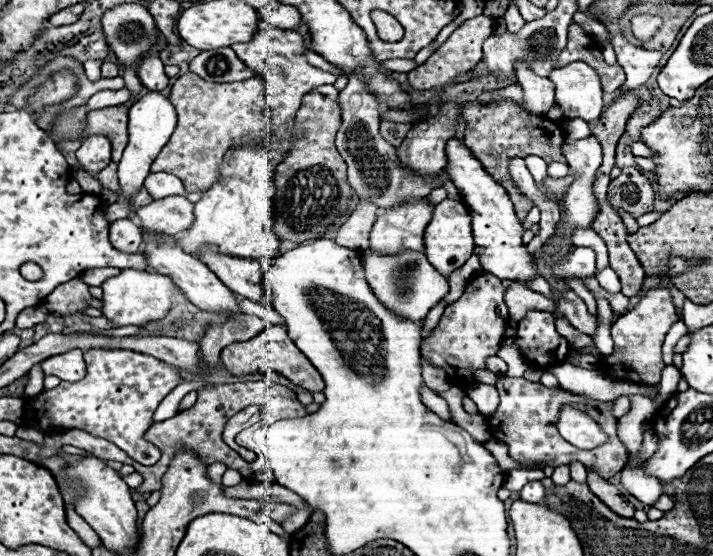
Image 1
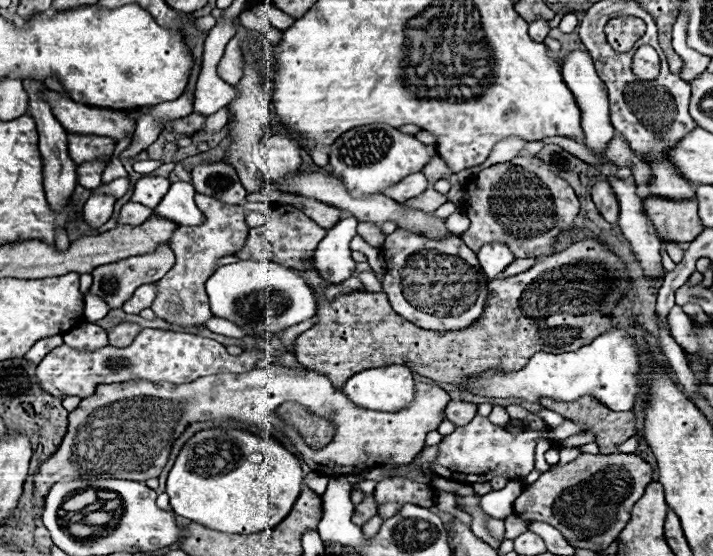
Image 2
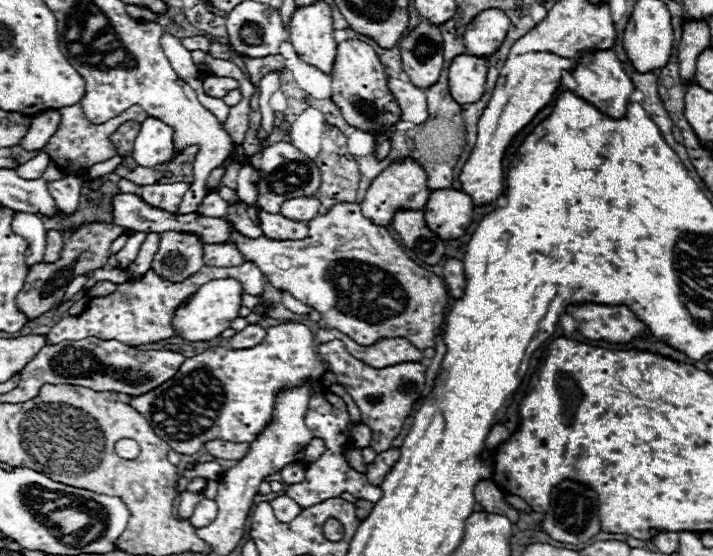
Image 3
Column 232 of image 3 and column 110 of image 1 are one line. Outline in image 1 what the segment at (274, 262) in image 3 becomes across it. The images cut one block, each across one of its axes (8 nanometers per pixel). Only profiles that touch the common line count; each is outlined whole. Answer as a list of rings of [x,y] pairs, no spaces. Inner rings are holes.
[[[124,218],[110,224],[110,242],[120,252],[138,252],[142,236],[138,226],[132,220]]]

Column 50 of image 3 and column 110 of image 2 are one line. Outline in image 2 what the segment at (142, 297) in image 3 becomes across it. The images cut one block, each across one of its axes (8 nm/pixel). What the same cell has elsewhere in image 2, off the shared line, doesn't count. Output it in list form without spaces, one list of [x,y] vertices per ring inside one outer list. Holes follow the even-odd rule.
[[[120,322],[114,328],[106,330],[108,334],[108,344],[110,346],[128,346],[132,344],[132,340],[140,334],[142,326],[134,324],[134,322]]]

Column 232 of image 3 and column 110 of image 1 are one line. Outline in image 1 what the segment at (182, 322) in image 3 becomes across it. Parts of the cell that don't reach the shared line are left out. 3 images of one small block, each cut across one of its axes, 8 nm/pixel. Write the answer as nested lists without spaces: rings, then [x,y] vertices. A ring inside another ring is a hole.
[[[122,270],[120,276],[114,276],[102,284],[104,290],[104,308],[102,314],[112,320],[116,326],[142,326],[152,320],[164,318],[172,308],[172,296],[178,290],[170,276],[150,274],[146,270]]]

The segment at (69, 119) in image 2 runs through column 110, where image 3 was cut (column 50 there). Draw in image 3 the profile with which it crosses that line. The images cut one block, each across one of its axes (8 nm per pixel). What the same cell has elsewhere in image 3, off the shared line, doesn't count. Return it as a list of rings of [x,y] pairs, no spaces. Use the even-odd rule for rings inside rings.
[[[46,110],[46,112],[34,116],[32,124],[28,128],[28,134],[20,140],[20,146],[28,152],[30,150],[42,150],[46,146],[46,142],[58,130],[58,124],[60,124],[58,110]]]

